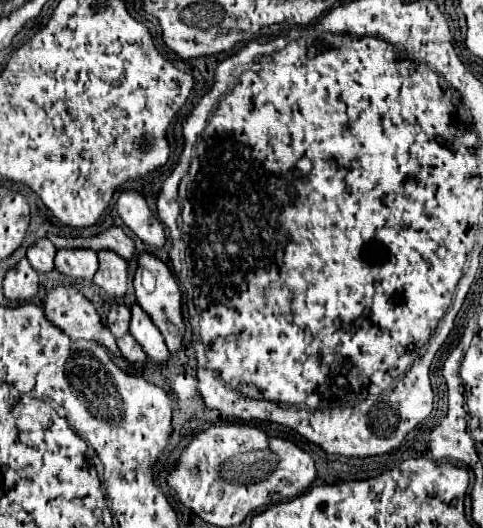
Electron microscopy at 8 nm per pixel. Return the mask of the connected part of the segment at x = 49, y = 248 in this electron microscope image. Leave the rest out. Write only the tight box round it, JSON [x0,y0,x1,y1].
[27,238,57,274]

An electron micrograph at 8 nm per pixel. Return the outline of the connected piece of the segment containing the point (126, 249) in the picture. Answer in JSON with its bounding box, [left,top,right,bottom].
[79,226,135,260]

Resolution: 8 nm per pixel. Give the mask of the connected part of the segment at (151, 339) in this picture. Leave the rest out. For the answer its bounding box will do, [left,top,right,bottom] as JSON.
[129,304,169,362]

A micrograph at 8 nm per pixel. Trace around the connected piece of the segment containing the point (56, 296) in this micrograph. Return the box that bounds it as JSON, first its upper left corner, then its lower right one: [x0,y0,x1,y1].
[43,286,123,358]

